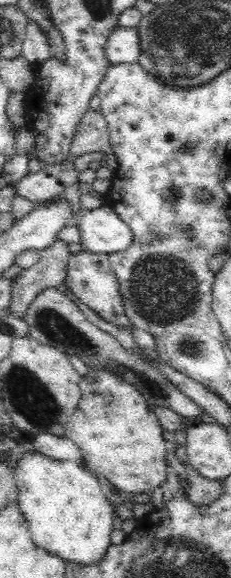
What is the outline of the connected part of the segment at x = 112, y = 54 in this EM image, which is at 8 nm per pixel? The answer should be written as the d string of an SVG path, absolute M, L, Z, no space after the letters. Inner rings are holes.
M116 27L104 47L110 65L139 63L139 31L136 27Z

